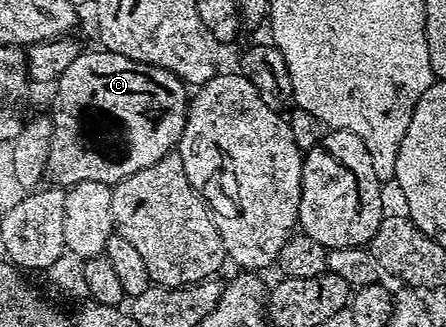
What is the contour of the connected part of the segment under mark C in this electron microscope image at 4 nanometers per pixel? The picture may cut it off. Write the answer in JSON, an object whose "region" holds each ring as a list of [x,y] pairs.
{"region":[[[105,48],[97,49],[87,49],[76,56],[56,83],[58,99],[52,110],[54,135],[46,174],[58,188],[73,187],[80,181],[123,182],[132,176],[132,172],[140,172],[140,168],[148,168],[148,164],[156,164],[156,160],[171,153],[184,132],[188,109],[187,83],[159,66],[149,66]]]}

